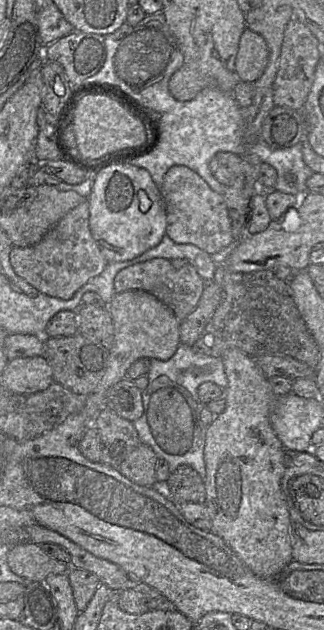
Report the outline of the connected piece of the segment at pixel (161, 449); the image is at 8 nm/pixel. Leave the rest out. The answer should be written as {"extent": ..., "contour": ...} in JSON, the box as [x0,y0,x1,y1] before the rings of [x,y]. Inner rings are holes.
{"extent":[132,344,227,480],"contour":[[[179,344],[175,353],[165,361],[150,359],[146,375],[148,384],[141,390],[143,413],[132,422],[142,444],[149,446],[157,458],[166,461],[170,473],[180,465],[192,467],[204,480],[204,444],[206,427],[200,420],[199,411],[206,407],[198,399],[198,387],[212,382],[223,390],[227,386],[224,364],[221,357],[198,353],[193,346]],[[209,366],[210,372],[196,375],[194,368]]]}

